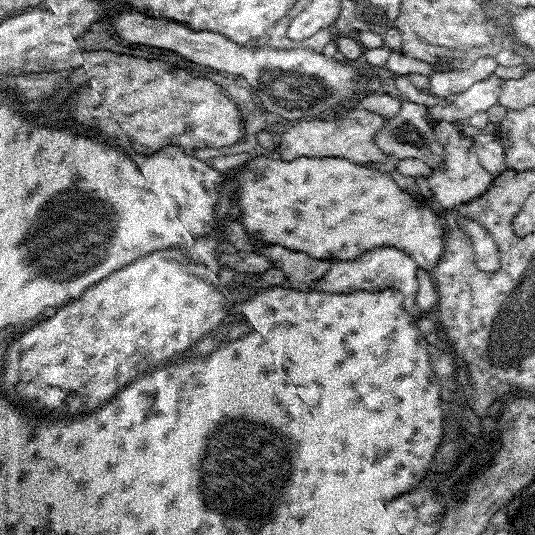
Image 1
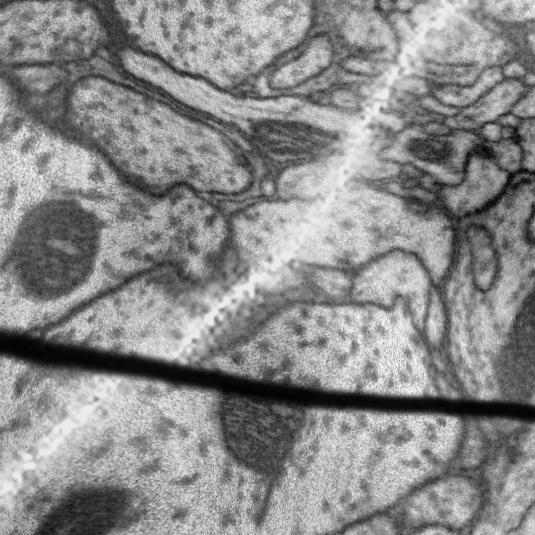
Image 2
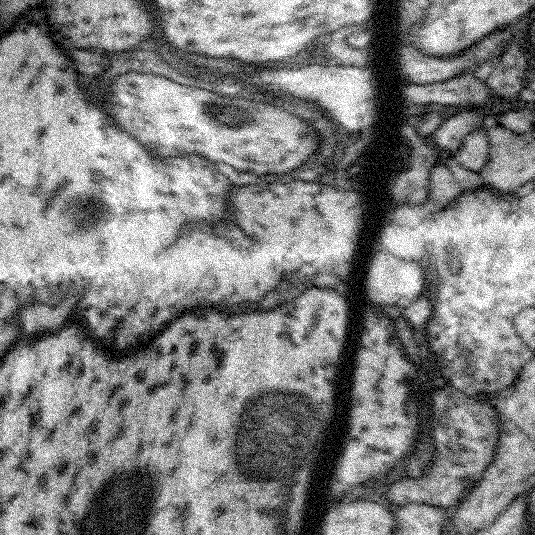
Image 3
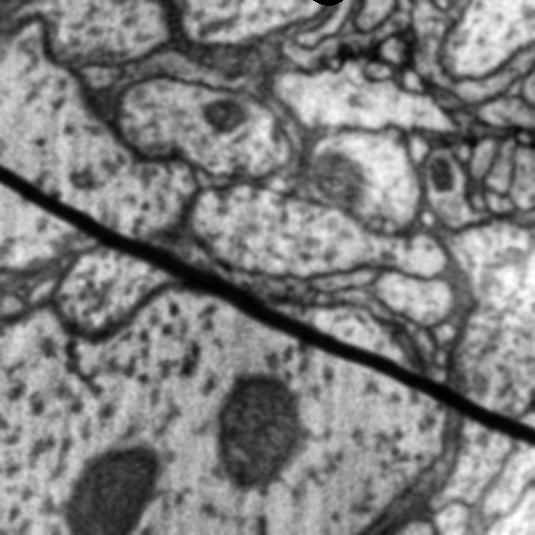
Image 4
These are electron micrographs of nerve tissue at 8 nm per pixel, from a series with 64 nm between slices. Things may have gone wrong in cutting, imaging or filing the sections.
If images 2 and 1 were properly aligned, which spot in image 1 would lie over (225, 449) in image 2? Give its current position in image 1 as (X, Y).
(203, 496)

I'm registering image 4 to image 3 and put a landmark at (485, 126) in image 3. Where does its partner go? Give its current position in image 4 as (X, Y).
(512, 144)

